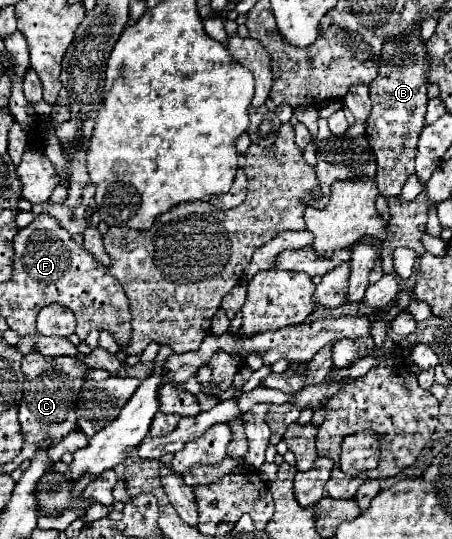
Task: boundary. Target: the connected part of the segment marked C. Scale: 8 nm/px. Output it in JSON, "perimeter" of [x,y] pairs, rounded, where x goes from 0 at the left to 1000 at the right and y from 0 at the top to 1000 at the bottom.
{"perimeter":[[[73,649],[51,664],[46,686],[55,694],[55,712],[51,712],[51,738],[42,750],[42,783],[55,820],[64,824],[86,824],[95,816],[135,820],[157,798],[170,794],[170,772],[166,772],[170,735],[201,683],[192,683],[188,672],[179,672],[175,664],[153,660],[113,664]]]}

